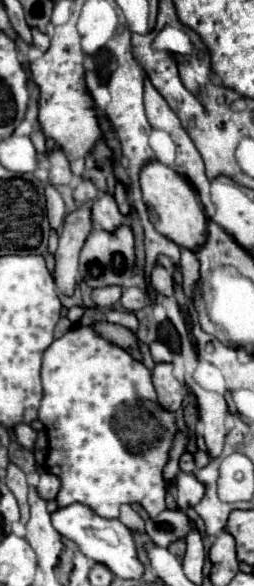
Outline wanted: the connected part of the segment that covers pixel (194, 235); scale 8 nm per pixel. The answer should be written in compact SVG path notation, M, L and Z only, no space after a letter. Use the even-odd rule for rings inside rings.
M150 160L150 164L146 164L146 168L142 168L140 172L140 190L142 190L142 200L150 214L150 222L162 236L188 250L204 244L206 214L192 186L178 172L174 172L170 166L158 160Z

